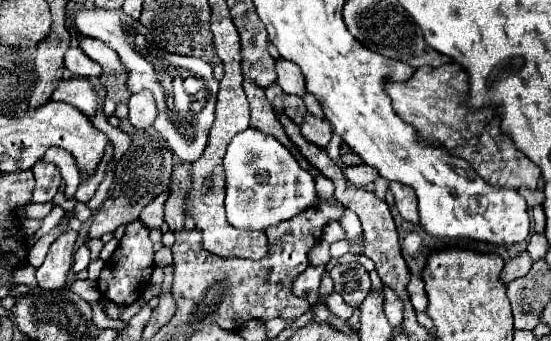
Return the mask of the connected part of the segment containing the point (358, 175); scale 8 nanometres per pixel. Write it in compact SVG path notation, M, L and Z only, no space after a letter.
M368 164L342 168L342 172L348 178L348 182L354 184L354 186L358 186L358 188L366 188L366 186L370 186L378 178L378 170L372 168L372 166L368 166Z

